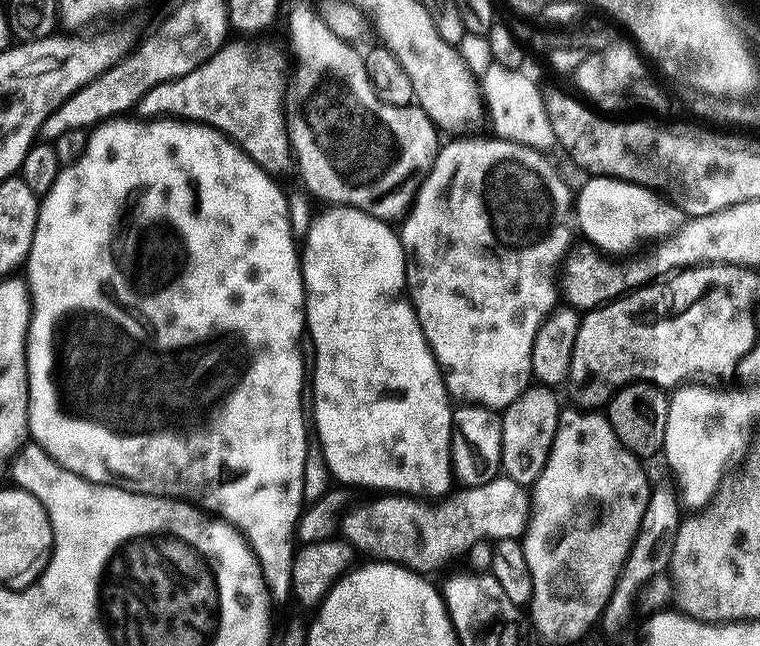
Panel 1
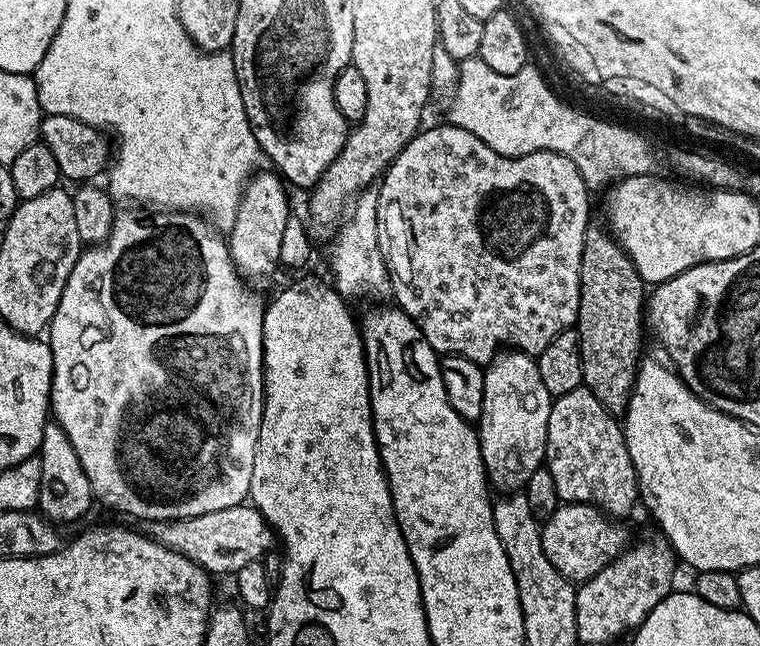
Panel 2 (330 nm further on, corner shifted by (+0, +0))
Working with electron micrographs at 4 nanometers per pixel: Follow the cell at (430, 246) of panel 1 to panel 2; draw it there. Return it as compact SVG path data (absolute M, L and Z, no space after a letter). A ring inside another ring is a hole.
M447 126L448 128L428 128L425 127L423 130L416 133L415 136L412 137L411 142L406 145L401 152L394 158L394 162L391 166L389 166L388 171L384 173L382 179L379 181L378 187L380 190L380 197L378 198L378 206L376 209L378 210L378 242L380 243L380 249L382 250L382 254L384 255L384 261L388 264L388 270L390 273L390 279L392 282L392 291L391 295L393 297L396 296L395 303L404 311L409 318L418 326L418 330L422 330L422 334L426 338L426 342L430 342L430 346L433 350L435 350L438 354L443 354L444 356L461 356L462 358L470 358L470 362L474 362L475 364L479 364L481 366L487 366L493 358L495 358L496 353L501 349L516 349L518 351L526 352L528 355L532 357L539 357L540 352L542 350L546 350L546 346L550 346L550 342L554 342L554 338L558 338L558 334L562 334L567 328L573 327L576 323L576 315L578 314L578 298L580 297L580 267L582 266L582 246L584 245L584 235L586 234L586 230L590 226L590 220L588 220L588 196L590 196L589 188L584 185L584 179L582 178L582 174L578 174L578 166L574 166L574 162L571 160L569 156L563 156L560 152L531 152L530 154L526 154L522 156L522 164L520 162L504 162L504 156L502 154L498 154L494 150L490 150L490 146L486 146L486 142L482 142L482 138L474 138L474 134L470 134L466 130L462 130L461 128L457 128L455 126ZM476 160L492 160L490 164L486 164L486 162L482 162L482 166L476 166ZM500 164L502 164L502 188L514 188L514 186L522 186L522 184L532 184L532 186L536 186L536 188L540 188L542 192L544 192L544 196L548 198L548 204L550 204L550 230L548 230L548 234L550 236L542 236L536 244L538 246L534 246L534 250L528 250L520 260L518 258L512 258L512 254L510 254L510 250L508 248L504 248L504 244L510 240L510 232L508 230L512 230L514 228L514 208L516 208L516 200L512 200L510 204L510 208L506 206L506 196L502 196L502 198L498 198L498 186L500 186L500 178L496 178L496 176L500 176ZM538 266L542 266L540 270L544 270L544 276L522 276L522 274L526 274L526 270L530 272L530 268L532 268L532 272L534 272L534 268L538 268Z

